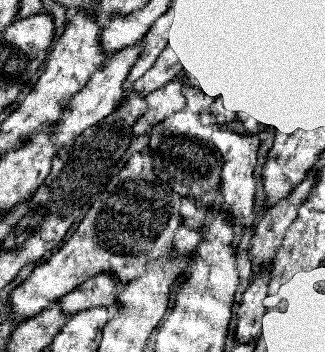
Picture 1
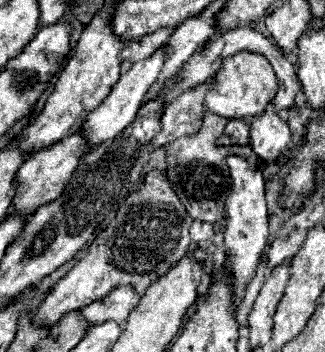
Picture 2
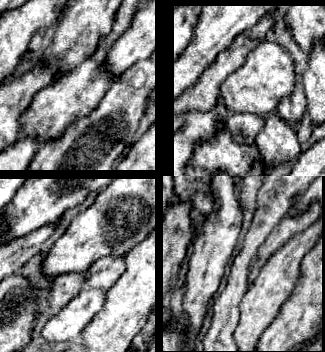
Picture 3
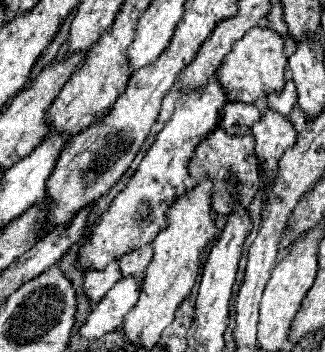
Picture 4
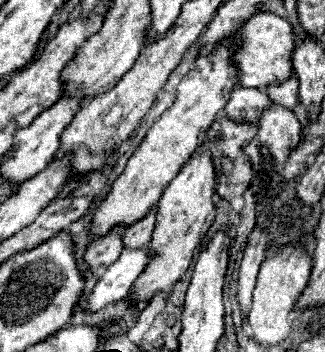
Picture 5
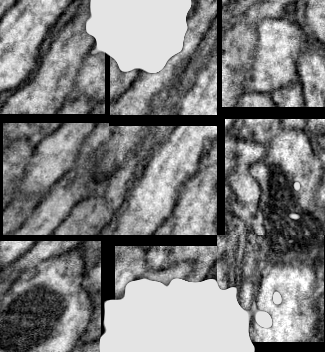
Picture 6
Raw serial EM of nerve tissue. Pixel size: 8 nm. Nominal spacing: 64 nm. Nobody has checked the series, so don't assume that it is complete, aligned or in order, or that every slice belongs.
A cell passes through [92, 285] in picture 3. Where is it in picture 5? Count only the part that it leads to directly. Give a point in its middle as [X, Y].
[136, 236]

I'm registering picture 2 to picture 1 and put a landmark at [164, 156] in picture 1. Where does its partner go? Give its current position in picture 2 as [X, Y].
[174, 176]

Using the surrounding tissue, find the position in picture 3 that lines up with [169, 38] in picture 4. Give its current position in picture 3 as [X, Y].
[185, 45]

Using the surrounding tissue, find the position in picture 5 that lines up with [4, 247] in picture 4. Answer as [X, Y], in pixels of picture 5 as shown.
[0, 222]

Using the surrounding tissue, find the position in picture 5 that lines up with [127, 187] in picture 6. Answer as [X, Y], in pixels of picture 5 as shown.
[125, 159]

